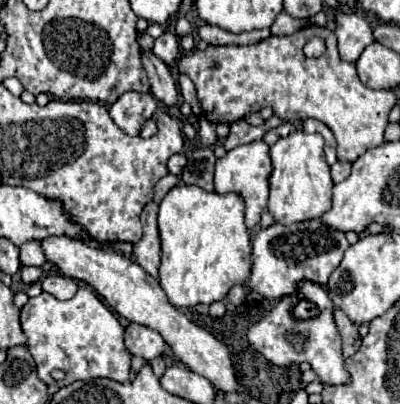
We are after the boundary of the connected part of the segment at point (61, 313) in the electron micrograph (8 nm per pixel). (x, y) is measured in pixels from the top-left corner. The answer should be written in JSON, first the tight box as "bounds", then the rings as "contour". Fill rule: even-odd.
{"bounds":[20,287,132,385],"contour":[[[80,287],[78,293],[68,301],[60,301],[42,291],[22,307],[20,321],[22,331],[28,337],[28,351],[38,367],[38,379],[46,385],[52,385],[50,373],[54,369],[62,369],[66,373],[66,379],[56,385],[70,385],[74,381],[98,377],[108,377],[118,383],[128,381],[132,355],[124,345],[124,327],[98,299],[92,287]]]}

